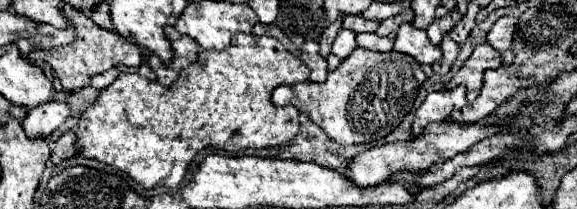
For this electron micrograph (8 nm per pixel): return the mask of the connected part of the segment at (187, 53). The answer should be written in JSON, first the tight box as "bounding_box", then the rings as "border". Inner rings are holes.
{"bounding_box":[165,26,199,70],"border":[[[171,26],[165,28],[165,34],[167,34],[169,42],[173,44],[173,52],[175,52],[175,58],[171,60],[169,68],[179,70],[185,62],[189,64],[189,62],[193,62],[193,60],[197,58],[199,46],[197,46],[193,40],[187,40],[183,34],[179,34],[179,32],[177,32],[175,28],[171,28]]]}

